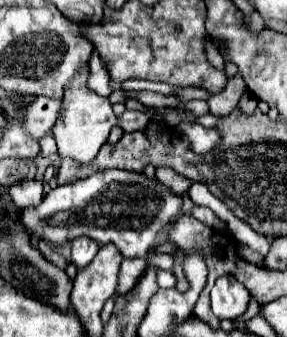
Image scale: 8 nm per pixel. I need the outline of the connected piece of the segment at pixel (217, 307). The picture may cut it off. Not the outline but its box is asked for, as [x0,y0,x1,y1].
[212,275,248,319]

